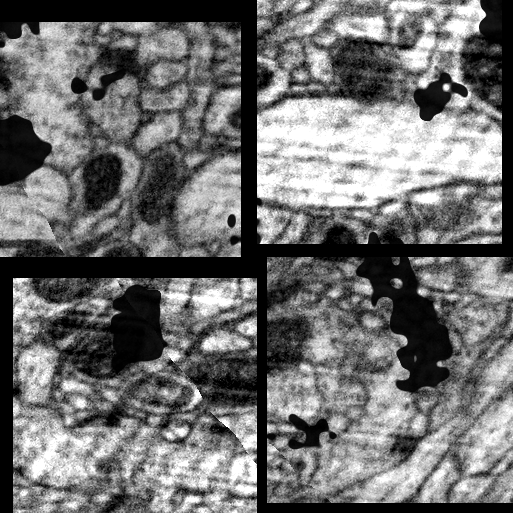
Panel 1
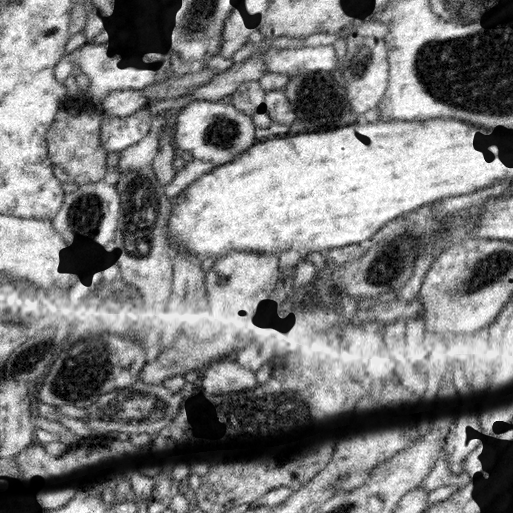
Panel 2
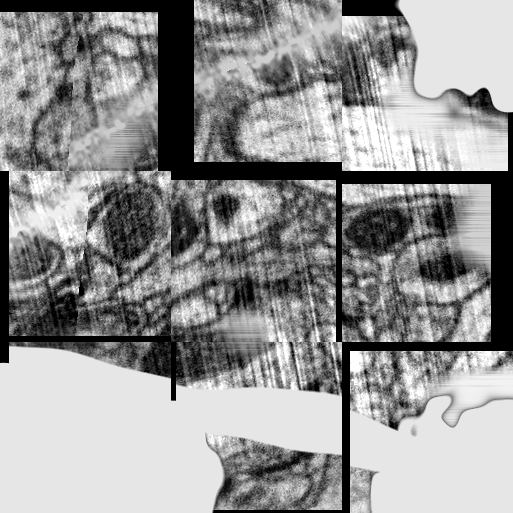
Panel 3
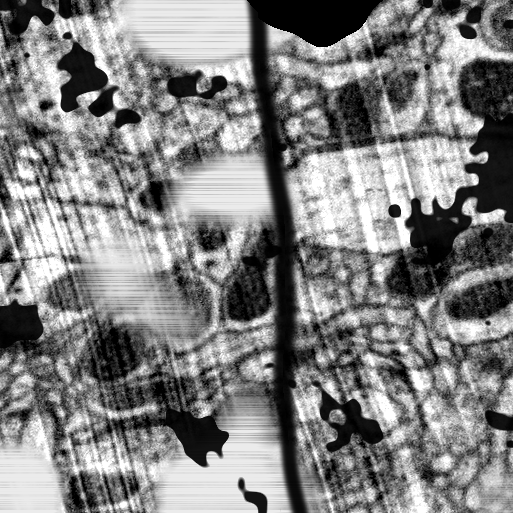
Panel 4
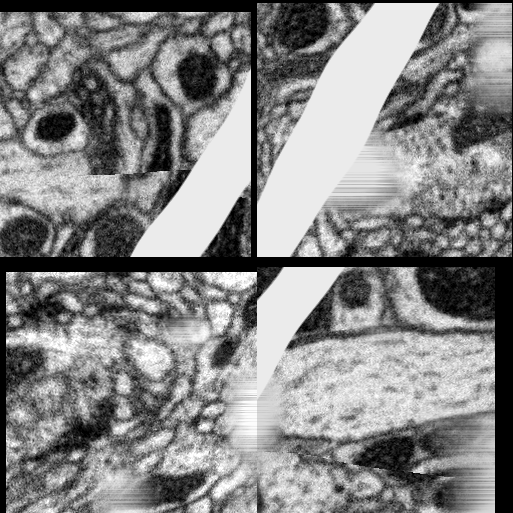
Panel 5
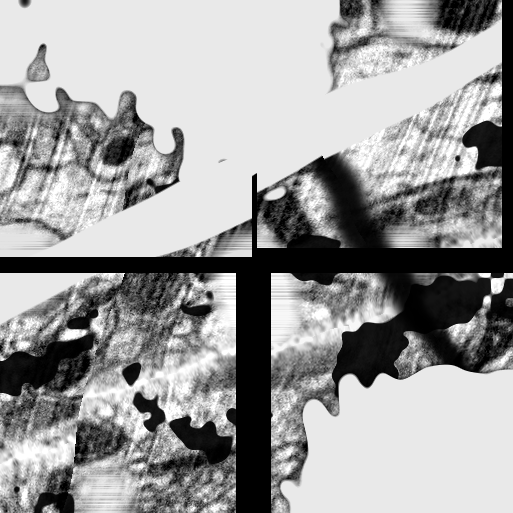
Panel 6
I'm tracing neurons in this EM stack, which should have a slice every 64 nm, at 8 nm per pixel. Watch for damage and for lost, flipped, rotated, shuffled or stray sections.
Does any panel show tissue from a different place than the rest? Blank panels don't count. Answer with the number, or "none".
none

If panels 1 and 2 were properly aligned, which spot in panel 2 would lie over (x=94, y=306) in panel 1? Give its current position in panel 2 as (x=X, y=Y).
(x=59, y=325)

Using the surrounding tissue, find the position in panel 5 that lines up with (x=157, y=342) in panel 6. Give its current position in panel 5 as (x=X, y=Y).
(x=438, y=76)

